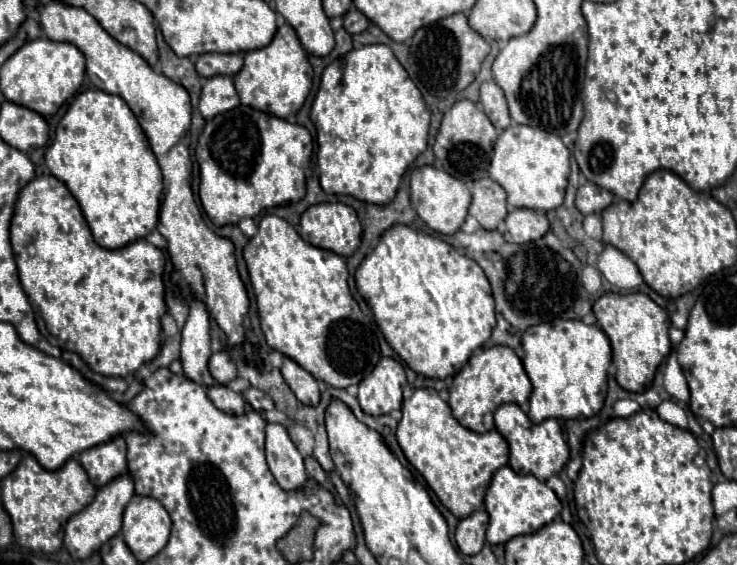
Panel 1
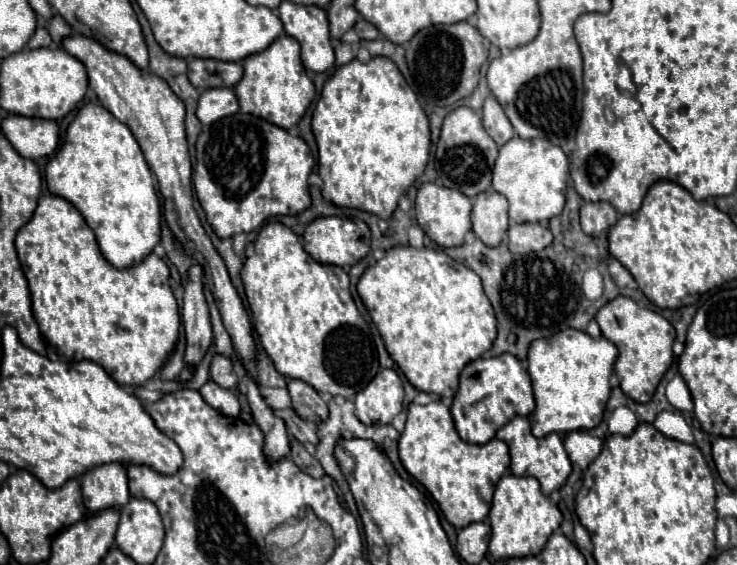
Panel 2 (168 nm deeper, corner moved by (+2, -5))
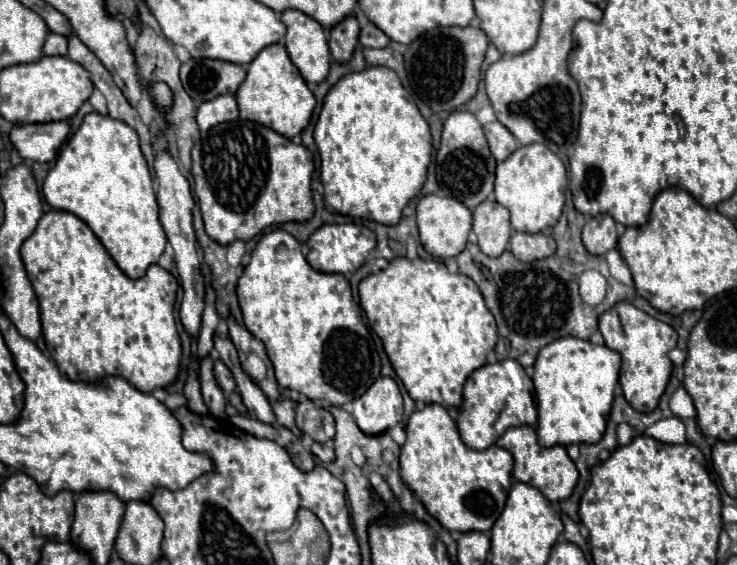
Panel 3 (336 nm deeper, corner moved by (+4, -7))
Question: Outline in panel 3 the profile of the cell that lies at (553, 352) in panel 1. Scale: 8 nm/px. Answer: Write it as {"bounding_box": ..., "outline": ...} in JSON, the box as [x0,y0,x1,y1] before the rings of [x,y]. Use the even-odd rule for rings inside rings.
{"bounding_box":[534,337,620,447],"outline":[[[562,337],[544,347],[534,363],[538,395],[538,441],[542,447],[598,443],[606,431],[620,373],[620,355],[606,345]]]}

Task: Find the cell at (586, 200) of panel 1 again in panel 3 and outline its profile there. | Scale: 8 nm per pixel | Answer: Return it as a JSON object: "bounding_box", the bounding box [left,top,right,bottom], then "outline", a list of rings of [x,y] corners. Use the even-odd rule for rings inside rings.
{"bounding_box":[582,215,618,257],"outline":[[[610,215],[588,217],[582,231],[582,243],[588,249],[588,253],[596,257],[604,257],[610,249],[616,249],[618,233],[614,219]]]}

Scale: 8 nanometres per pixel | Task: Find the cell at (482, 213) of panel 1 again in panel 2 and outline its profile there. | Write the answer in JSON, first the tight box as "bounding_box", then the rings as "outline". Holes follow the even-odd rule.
{"bounding_box":[472,189,508,245],"outline":[[[494,189],[482,191],[474,197],[472,229],[484,245],[498,245],[508,229],[508,201]]]}

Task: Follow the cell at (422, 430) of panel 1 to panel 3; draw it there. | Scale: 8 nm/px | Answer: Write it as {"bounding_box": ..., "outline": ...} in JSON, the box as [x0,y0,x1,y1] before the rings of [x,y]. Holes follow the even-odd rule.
{"bounding_box":[400,403,512,531],"outline":[[[438,403],[414,411],[408,419],[406,433],[408,439],[400,453],[400,477],[424,503],[426,511],[448,531],[490,531],[512,487],[512,455],[498,445],[484,451],[466,447],[456,421]]]}

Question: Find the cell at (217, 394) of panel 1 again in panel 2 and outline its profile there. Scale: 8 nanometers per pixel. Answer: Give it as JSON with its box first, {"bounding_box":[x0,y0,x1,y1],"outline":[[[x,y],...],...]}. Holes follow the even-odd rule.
{"bounding_box":[200,381,240,417],"outline":[[[208,381],[202,389],[200,389],[204,401],[214,407],[218,413],[228,415],[228,417],[238,417],[240,415],[240,403],[236,399],[236,395],[228,389],[222,389],[218,385],[214,385],[214,381]]]}

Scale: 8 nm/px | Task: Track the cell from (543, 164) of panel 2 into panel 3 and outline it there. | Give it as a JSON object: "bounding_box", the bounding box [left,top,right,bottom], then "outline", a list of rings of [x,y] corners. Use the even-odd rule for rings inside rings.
{"bounding_box":[496,143,568,233],"outline":[[[532,143],[516,149],[504,163],[496,167],[496,201],[510,211],[510,223],[522,233],[540,233],[554,227],[562,215],[566,201],[568,175],[558,155],[554,155],[544,143]]]}

